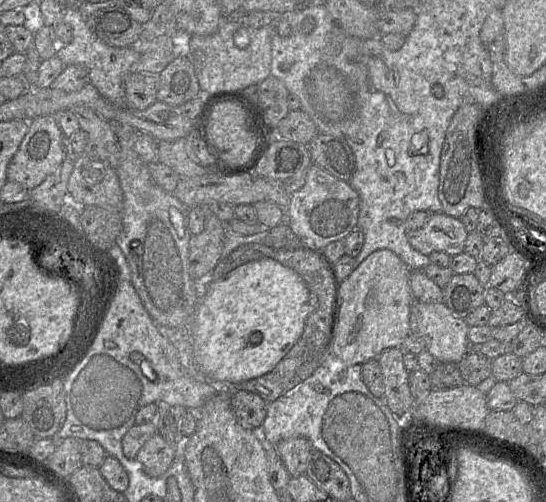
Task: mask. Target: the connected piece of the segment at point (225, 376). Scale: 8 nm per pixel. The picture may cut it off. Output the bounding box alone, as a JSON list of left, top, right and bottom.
[194,258,311,386]

